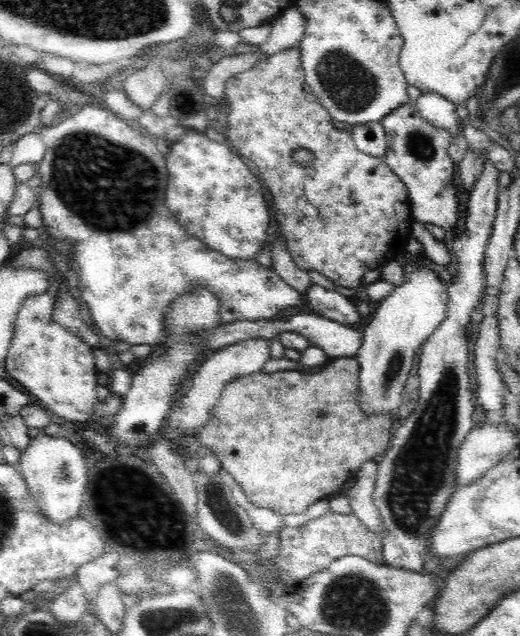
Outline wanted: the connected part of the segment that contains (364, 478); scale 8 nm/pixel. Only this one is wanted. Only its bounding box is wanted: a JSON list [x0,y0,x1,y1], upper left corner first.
[347,461,385,541]

